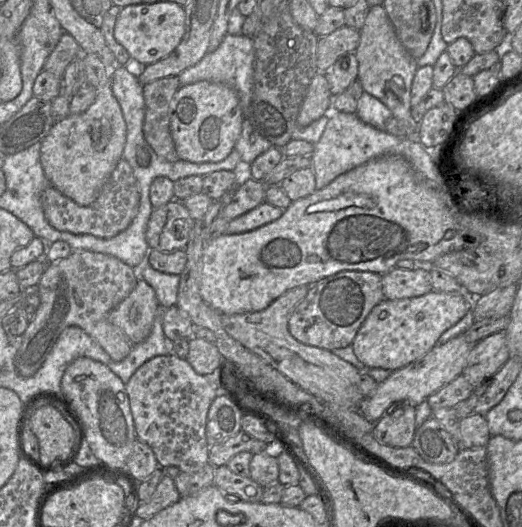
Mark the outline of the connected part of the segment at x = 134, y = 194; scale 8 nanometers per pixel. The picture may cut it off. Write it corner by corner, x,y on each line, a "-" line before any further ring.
122,157
96,200
88,206
78,205
52,185
41,194
44,216
53,228
74,234
90,234
105,239
116,236
130,225
138,212
139,201
140,194
133,170

